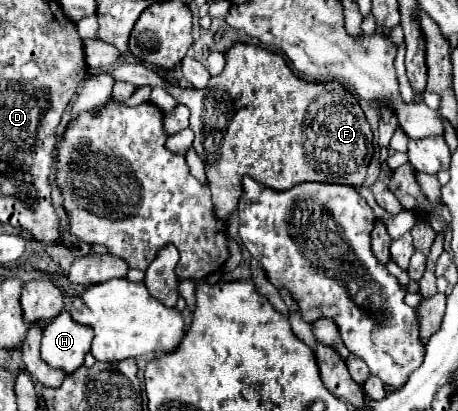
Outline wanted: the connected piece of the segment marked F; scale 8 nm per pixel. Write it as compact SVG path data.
M236 43L226 53L226 69L212 77L208 89L180 89L170 85L168 93L174 95L178 103L188 105L190 129L196 133L194 151L204 161L208 187L212 191L212 203L216 215L224 221L230 219L232 211L242 197L242 177L250 175L262 185L284 191L292 189L304 181L326 183L328 173L332 173L332 183L344 185L362 185L366 177L366 167L372 159L372 131L364 117L364 111L358 105L358 99L342 87L338 81L328 83L306 83L298 79L282 55Z

